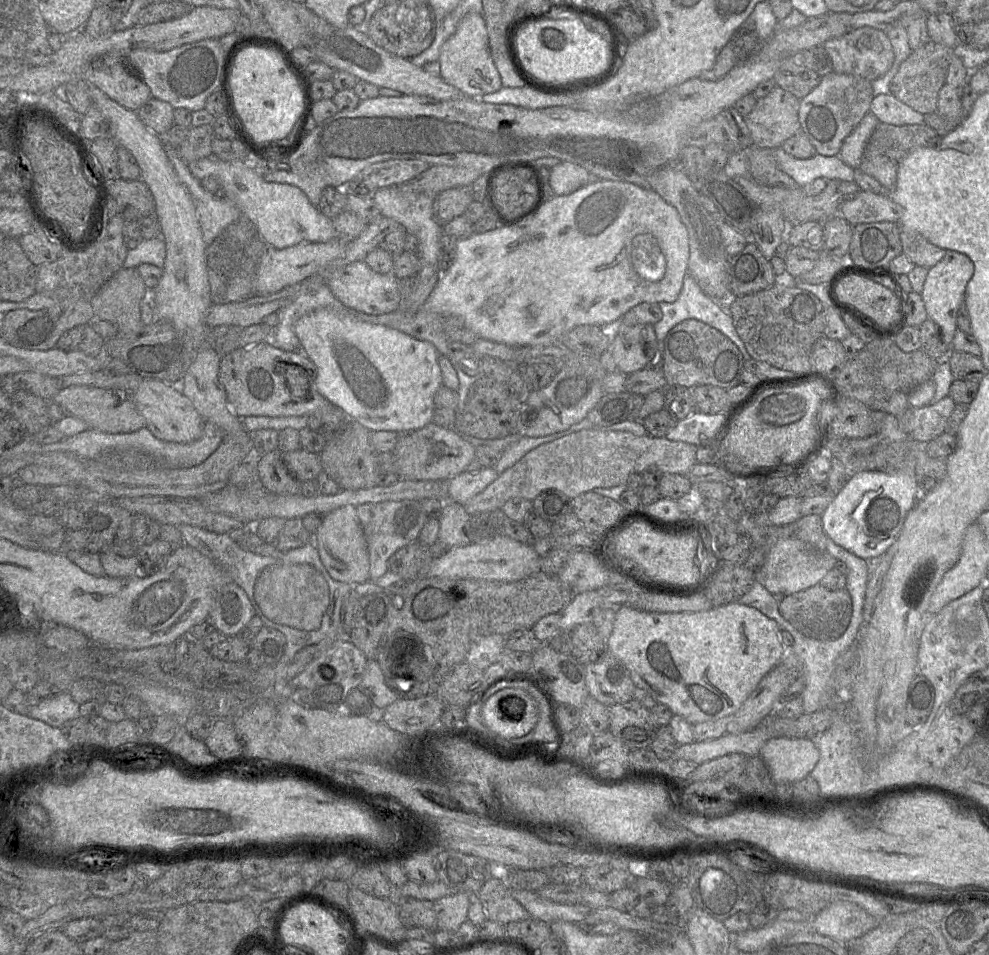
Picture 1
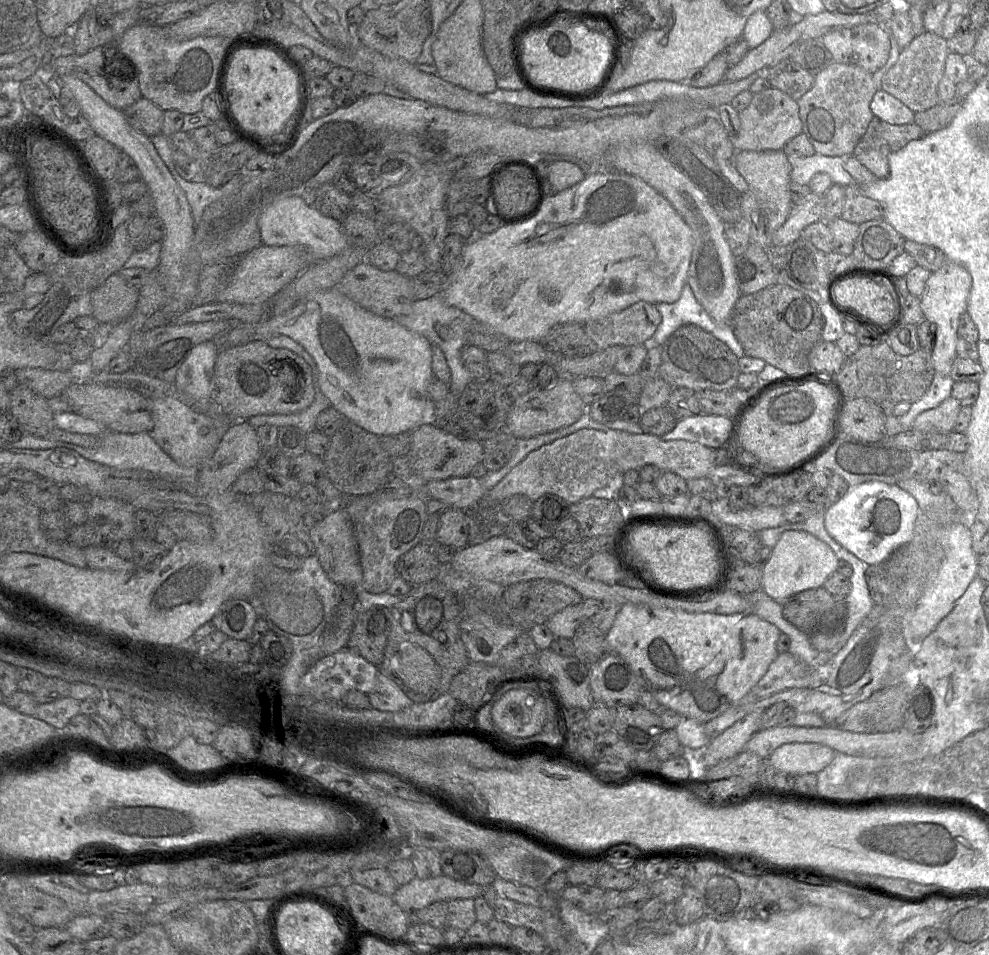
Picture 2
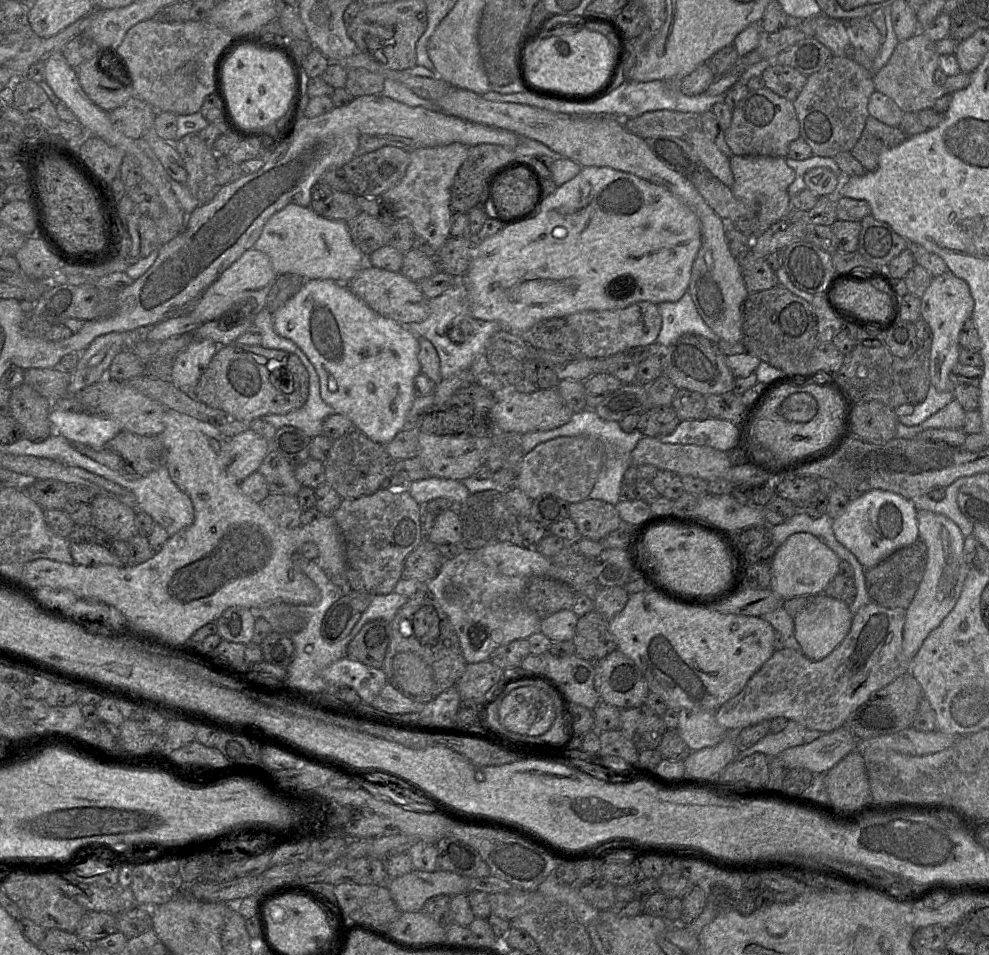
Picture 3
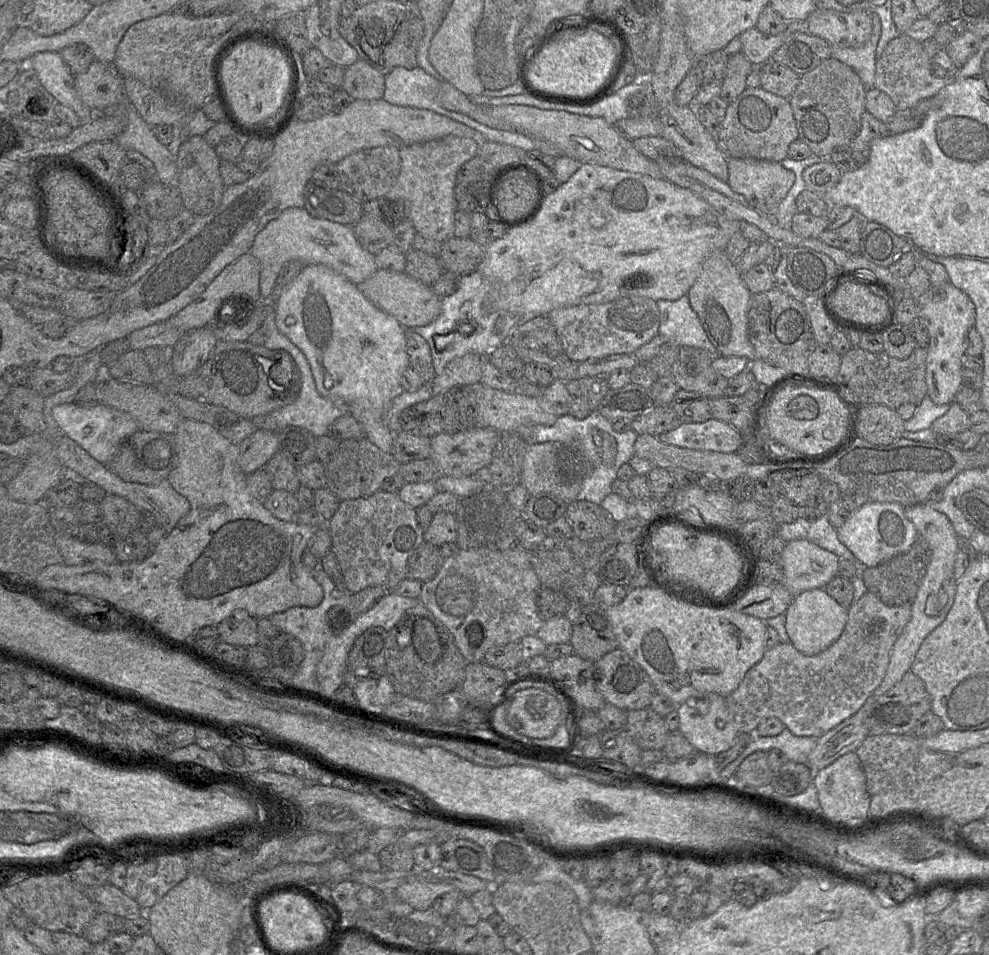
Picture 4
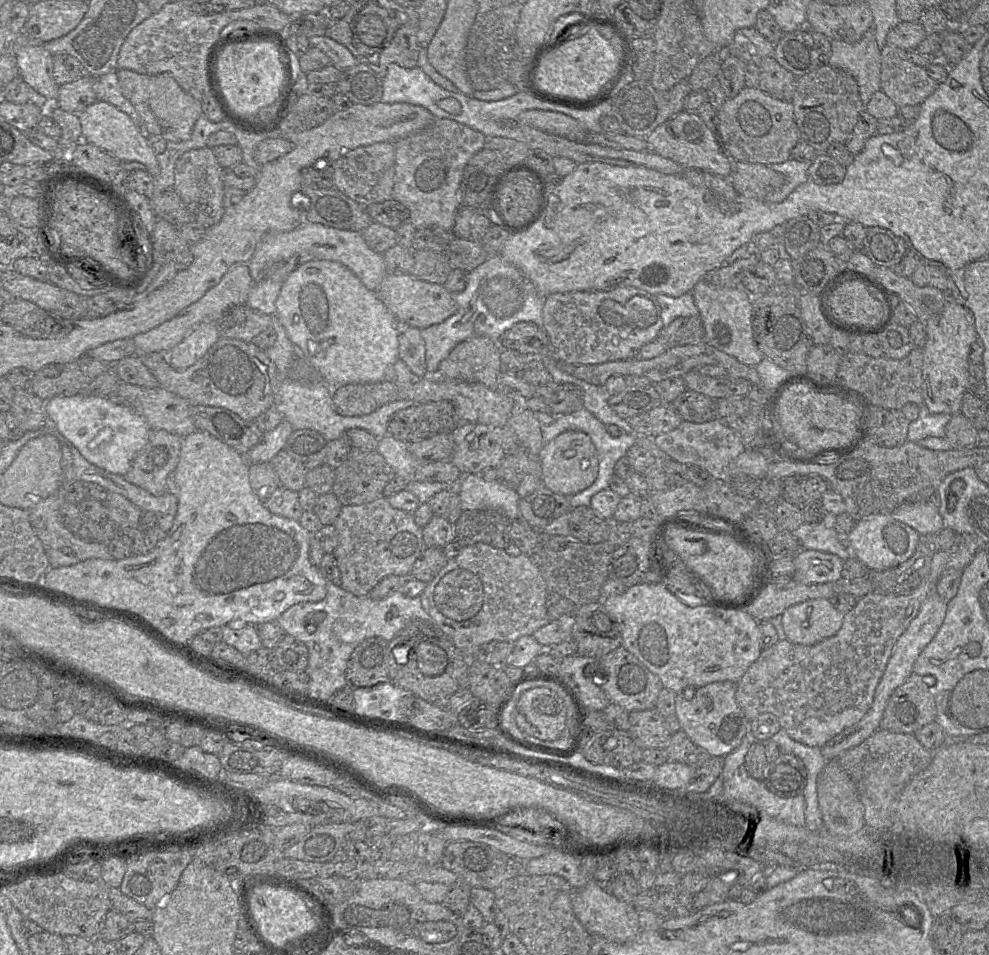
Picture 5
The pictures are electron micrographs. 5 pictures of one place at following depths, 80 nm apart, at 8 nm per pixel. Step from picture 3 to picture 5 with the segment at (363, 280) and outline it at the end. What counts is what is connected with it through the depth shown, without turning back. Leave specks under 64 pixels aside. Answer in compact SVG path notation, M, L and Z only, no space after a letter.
M388 272L376 293L400 324L419 329L442 323L457 310L454 295L443 285L419 280L411 274Z

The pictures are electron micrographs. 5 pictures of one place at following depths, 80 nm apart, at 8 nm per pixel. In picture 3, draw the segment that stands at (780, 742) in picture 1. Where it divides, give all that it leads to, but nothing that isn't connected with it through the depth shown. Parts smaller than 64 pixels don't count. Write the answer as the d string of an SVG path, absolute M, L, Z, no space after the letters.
M843 725L823 733L810 743L788 748L781 752L778 757L786 769L804 768L812 773L828 772L844 756L855 750L857 741L852 732Z

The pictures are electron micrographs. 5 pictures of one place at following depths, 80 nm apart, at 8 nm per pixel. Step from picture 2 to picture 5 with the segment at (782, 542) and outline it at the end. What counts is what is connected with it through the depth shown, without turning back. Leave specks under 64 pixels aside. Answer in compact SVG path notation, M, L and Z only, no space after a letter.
M801 549L794 555L793 580L802 584L835 582L842 577L843 562L832 553Z

